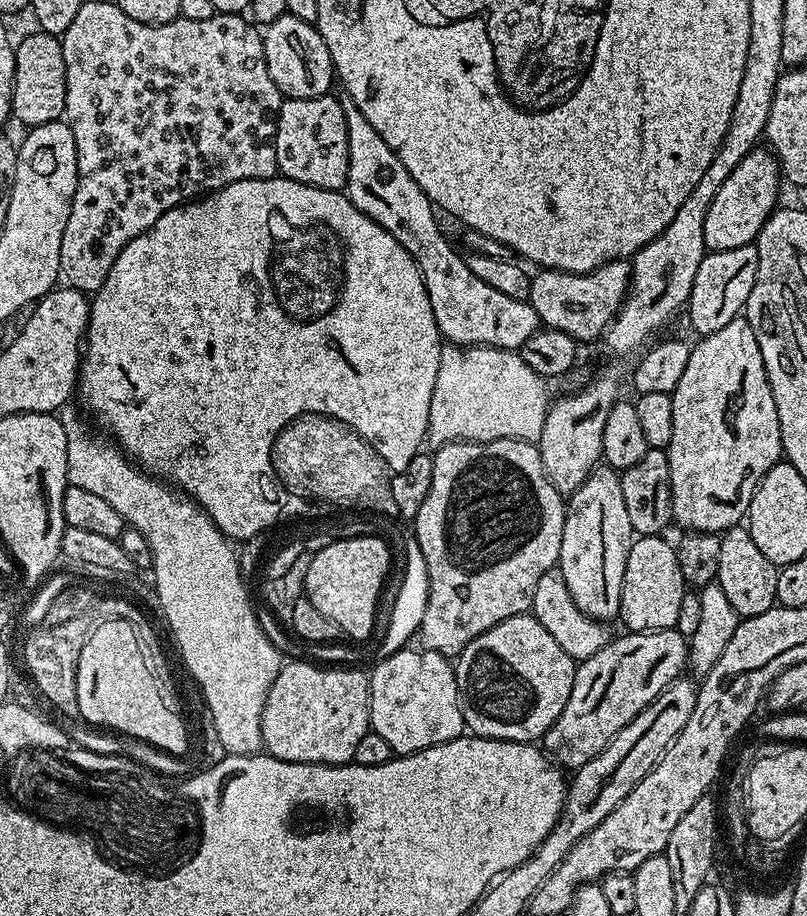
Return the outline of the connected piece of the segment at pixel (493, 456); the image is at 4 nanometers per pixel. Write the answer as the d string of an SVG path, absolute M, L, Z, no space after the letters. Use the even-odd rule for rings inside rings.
M531 440L444 444L435 449L432 465L434 478L430 482L430 494L418 506L414 521L416 538L429 572L429 601L418 640L427 651L455 658L478 634L498 626L506 618L523 616L531 609L538 578L546 570L557 567L560 559L566 500L550 482L542 466L540 449Z

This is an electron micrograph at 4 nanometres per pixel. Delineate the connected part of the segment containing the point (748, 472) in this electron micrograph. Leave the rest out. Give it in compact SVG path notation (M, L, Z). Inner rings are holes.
M737 318L726 322L726 326L722 326L722 330L714 330L714 334L697 339L692 344L692 353L690 354L690 362L686 362L686 370L682 374L682 378L678 382L678 386L670 393L672 397L672 405L674 406L674 434L672 435L672 441L668 443L666 449L668 454L668 465L670 466L670 498L672 499L672 519L678 525L681 524L681 529L689 532L715 532L717 534L723 534L728 531L729 528L735 528L747 517L748 507L750 502L754 498L754 490L758 490L758 486L762 482L762 478L775 464L781 463L782 453L784 447L782 446L782 430L778 426L778 406L774 406L774 394L770 390L770 382L768 381L768 375L766 374L766 366L762 362L762 350L758 350L758 338L754 338L754 330L750 326L750 322L747 318Z

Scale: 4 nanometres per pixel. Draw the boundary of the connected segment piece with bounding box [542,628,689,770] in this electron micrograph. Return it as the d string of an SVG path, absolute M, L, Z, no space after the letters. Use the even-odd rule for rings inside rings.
M663 628L653 632L625 631L623 635L617 640L616 637L609 639L608 644L602 646L602 650L598 650L598 654L577 663L570 698L566 702L562 714L558 714L554 726L550 726L550 730L542 737L543 751L561 769L580 768L586 762L590 762L590 758L594 758L602 750L606 750L608 743L642 709L650 706L650 702L654 702L654 698L658 698L658 694L662 694L662 690L666 690L675 680L681 679L683 672L680 671L685 671L686 665L689 663L689 641L675 628Z

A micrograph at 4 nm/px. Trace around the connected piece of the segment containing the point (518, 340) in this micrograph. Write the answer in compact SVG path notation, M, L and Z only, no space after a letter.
M350 99L343 101L348 123L348 182L346 195L352 205L366 214L378 226L382 226L414 258L424 279L426 294L430 298L430 310L434 310L434 322L438 322L441 337L447 343L461 346L487 346L518 350L542 325L534 306L527 300L506 298L498 294L494 286L486 286L474 278L467 259L452 249L436 221L437 209L420 189L418 182L410 178L406 166L386 146L382 134L366 122L366 114L354 106Z

